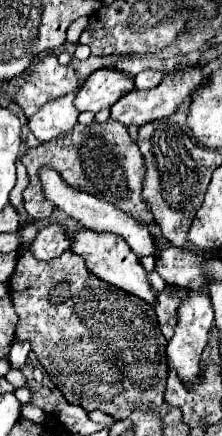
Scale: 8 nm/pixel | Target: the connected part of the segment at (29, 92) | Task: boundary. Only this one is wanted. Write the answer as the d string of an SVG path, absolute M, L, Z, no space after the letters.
M48 55L34 65L34 73L30 73L28 83L18 91L16 101L26 117L32 117L44 103L60 99L60 95L68 95L72 89L76 89L74 69L70 65L62 67L54 55Z

